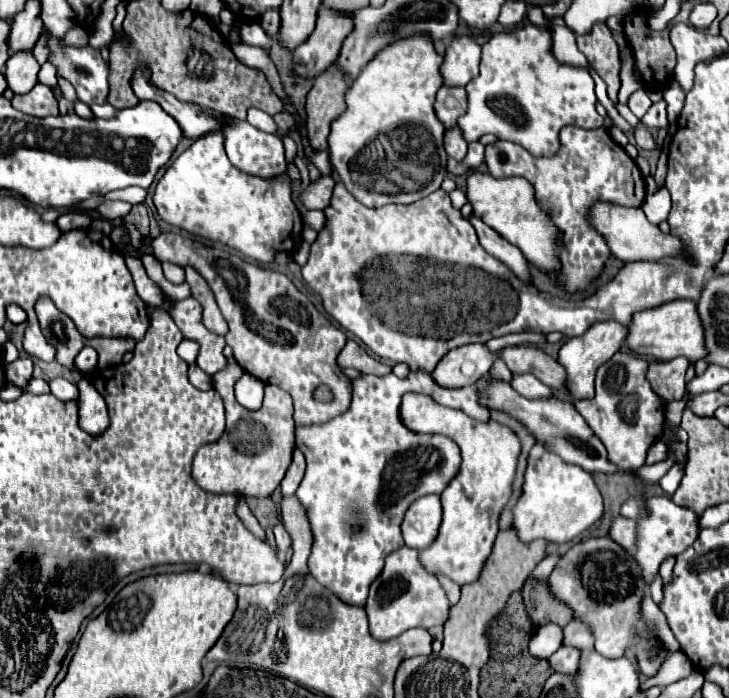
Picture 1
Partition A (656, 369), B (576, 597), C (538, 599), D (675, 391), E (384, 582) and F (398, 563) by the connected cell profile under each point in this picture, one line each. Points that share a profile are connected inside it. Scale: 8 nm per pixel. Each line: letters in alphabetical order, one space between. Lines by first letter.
A D
B
C
E F

